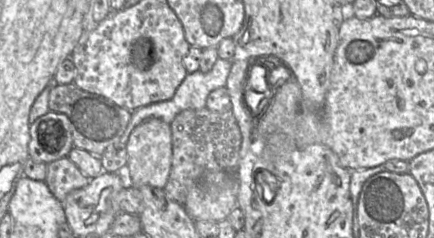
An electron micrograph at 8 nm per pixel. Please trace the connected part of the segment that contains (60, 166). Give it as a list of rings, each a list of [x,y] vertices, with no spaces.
[[[67,157],[48,163],[46,166],[44,182],[51,194],[60,202],[65,200],[69,192],[84,187],[90,180]]]

